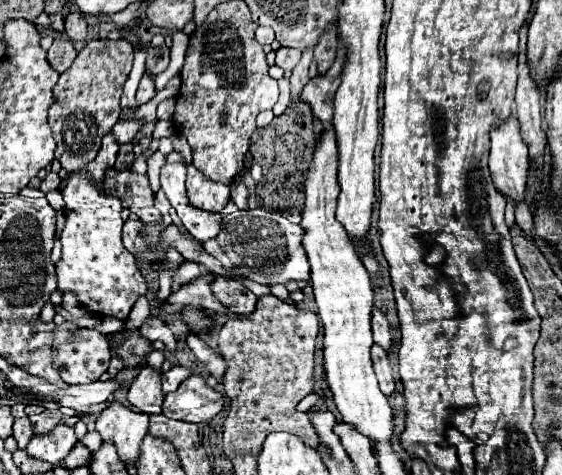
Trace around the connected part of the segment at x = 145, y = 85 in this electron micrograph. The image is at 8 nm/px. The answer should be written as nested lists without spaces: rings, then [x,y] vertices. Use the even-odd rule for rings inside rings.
[[[144,74],[142,76],[142,80],[140,80],[140,86],[138,86],[138,92],[136,92],[136,104],[140,106],[140,104],[146,104],[148,100],[152,100],[154,98],[154,80],[148,76],[148,74]]]

